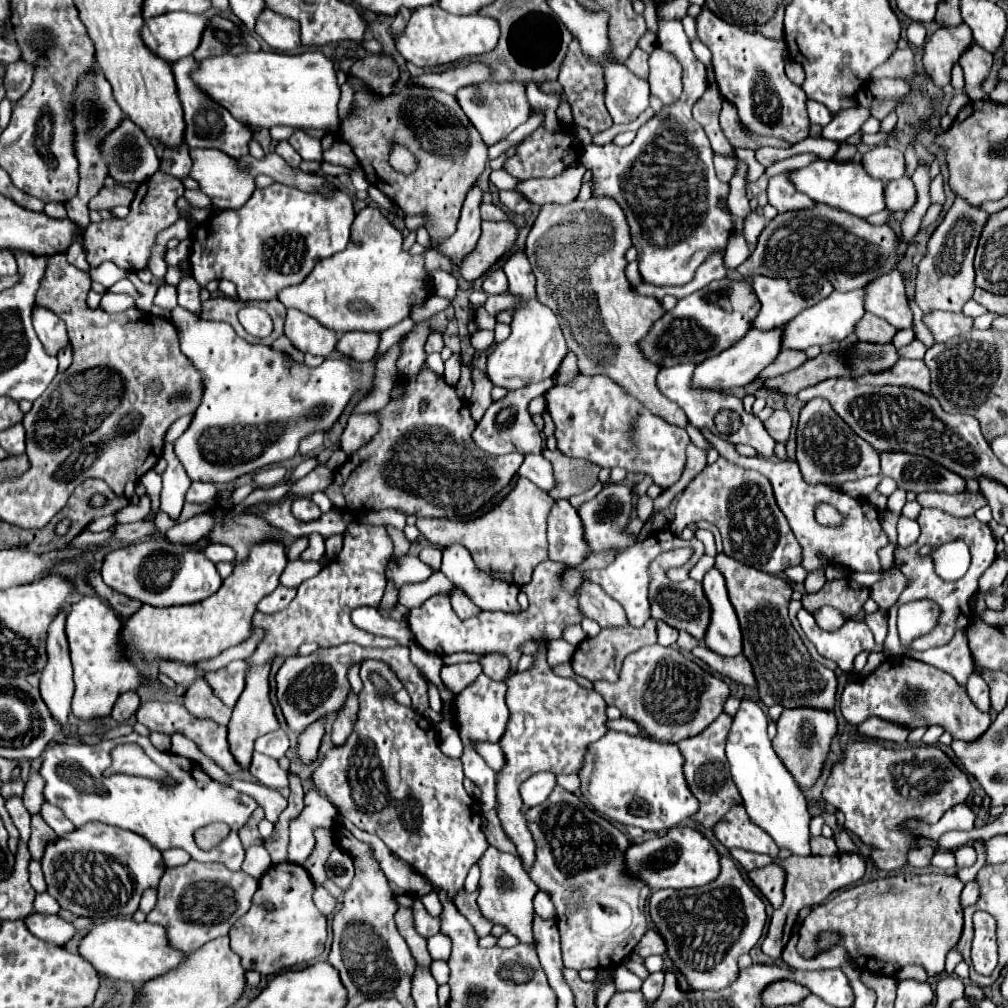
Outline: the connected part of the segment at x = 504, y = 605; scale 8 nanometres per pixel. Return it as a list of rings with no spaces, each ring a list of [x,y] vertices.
[[[451,545],[443,551],[443,563],[441,563],[441,571],[447,575],[447,579],[455,585],[459,585],[469,597],[471,601],[485,609],[485,611],[505,611],[505,613],[521,613],[521,605],[517,603],[517,595],[519,595],[519,585],[511,585],[509,581],[503,579],[495,579],[493,575],[487,575],[485,571],[481,571],[479,567],[475,567],[475,561],[471,561],[471,555],[467,553],[467,549],[463,545]]]

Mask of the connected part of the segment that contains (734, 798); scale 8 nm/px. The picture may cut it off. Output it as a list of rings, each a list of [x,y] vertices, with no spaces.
[[[721,713],[705,731],[677,743],[681,753],[683,753],[683,759],[685,759],[683,773],[685,773],[687,785],[691,789],[691,793],[697,797],[697,801],[701,803],[699,811],[691,819],[695,825],[701,825],[707,829],[713,827],[733,805],[741,803],[741,795],[739,795],[737,787],[731,779],[729,763],[725,757],[725,739],[727,739],[729,727],[731,727],[731,715]]]

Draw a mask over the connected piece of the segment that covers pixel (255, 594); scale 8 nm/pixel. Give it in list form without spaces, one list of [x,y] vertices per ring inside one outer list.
[[[277,541],[253,545],[249,559],[245,563],[235,563],[233,573],[223,581],[221,589],[205,601],[177,607],[141,605],[141,609],[123,623],[121,645],[125,649],[141,653],[147,663],[155,659],[179,661],[187,665],[209,661],[223,649],[237,645],[249,637],[251,615],[257,611],[257,603],[279,585],[279,577],[285,565],[285,547]]]

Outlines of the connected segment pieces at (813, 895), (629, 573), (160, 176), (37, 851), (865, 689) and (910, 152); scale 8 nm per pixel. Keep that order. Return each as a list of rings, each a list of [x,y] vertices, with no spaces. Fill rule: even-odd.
[[[837,853],[831,857],[813,857],[813,855],[795,857],[793,855],[789,859],[777,861],[777,863],[787,871],[787,883],[785,883],[785,901],[779,909],[775,909],[771,923],[769,923],[769,931],[767,931],[765,941],[761,945],[763,953],[769,957],[781,955],[783,947],[787,945],[787,941],[791,937],[793,923],[795,923],[795,919],[803,907],[823,903],[831,893],[857,883],[865,875],[865,859],[859,855],[851,855],[851,853]]]
[[[655,531],[643,543],[635,543],[635,545],[631,545],[631,549],[625,549],[623,553],[619,553],[617,559],[611,565],[607,565],[605,569],[595,569],[595,571],[585,573],[585,579],[591,581],[591,583],[601,585],[607,595],[611,595],[615,601],[619,601],[619,605],[623,605],[623,611],[625,611],[625,615],[629,619],[629,625],[643,627],[643,623],[651,617],[651,603],[649,603],[649,583],[651,583],[649,567],[651,567],[651,561],[655,561],[655,557],[659,557],[661,553],[673,551],[673,549],[679,549],[679,547],[691,547],[693,555],[691,555],[691,559],[685,565],[669,569],[669,577],[675,583],[685,581],[691,565],[695,565],[697,559],[703,555],[703,545],[697,539],[683,541],[683,539],[675,537],[671,531]]]
[[[157,171],[151,179],[143,181],[135,191],[135,199],[131,203],[131,211],[125,219],[91,223],[85,231],[85,257],[91,267],[99,267],[103,261],[111,261],[127,271],[139,271],[147,267],[149,247],[155,243],[159,231],[169,227],[179,219],[175,199],[185,191],[183,183],[163,171]]]
[[[41,815],[31,817],[31,839],[29,839],[29,853],[33,859],[41,861],[43,849],[49,841],[57,839],[57,833],[43,821]]]
[[[889,657],[869,677],[859,679],[857,683],[849,683],[841,695],[841,713],[851,725],[861,725],[863,721],[867,721],[867,717],[883,717],[885,721],[895,721],[895,725],[911,725],[911,729],[939,725],[947,733],[951,733],[953,739],[963,741],[975,741],[975,737],[981,737],[991,725],[989,713],[981,713],[971,703],[965,689],[941,687],[941,671],[911,657]]]
[[[911,143],[908,145],[906,151],[905,151],[905,161],[906,161],[906,173],[905,176],[906,177],[911,177],[912,174],[914,173],[917,165],[918,165],[918,161],[915,155],[915,143]]]

